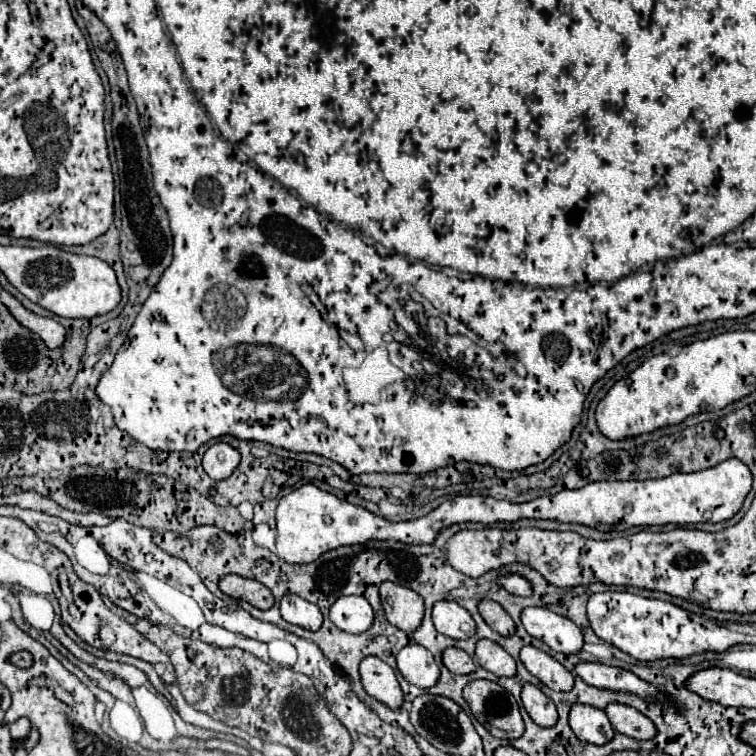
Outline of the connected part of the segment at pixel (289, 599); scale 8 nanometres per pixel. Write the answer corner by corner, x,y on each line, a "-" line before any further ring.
285,595
281,599
281,617
289,623
317,631
323,623
323,615
317,605
301,599
299,595

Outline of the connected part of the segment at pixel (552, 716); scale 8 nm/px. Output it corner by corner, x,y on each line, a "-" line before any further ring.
525,683
521,691
521,701
529,717
541,727
553,727
557,723
557,709
553,701
535,685

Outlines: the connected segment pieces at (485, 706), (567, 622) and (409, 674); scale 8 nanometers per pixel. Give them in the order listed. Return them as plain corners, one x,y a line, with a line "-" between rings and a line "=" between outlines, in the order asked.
471,681
463,689
463,697
475,719
499,739
517,739
523,735
523,719
517,701
501,685
493,681
=
525,607
521,611
521,623
531,637
541,639
553,651
579,653
583,647
581,629
571,619
543,607
=
407,645
397,653
397,669
401,671
401,675
421,687
433,687
439,679
439,667
433,659
433,655
421,647
421,645

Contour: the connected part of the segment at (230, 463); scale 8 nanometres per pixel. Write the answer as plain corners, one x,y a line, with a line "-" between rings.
215,443
203,455
203,469
215,481
227,479
239,467
239,463
241,463
241,455
229,443

